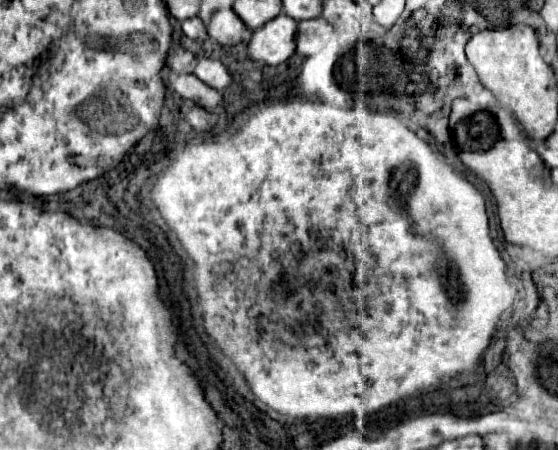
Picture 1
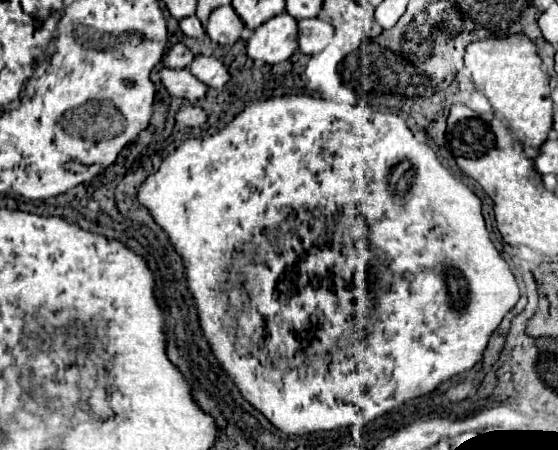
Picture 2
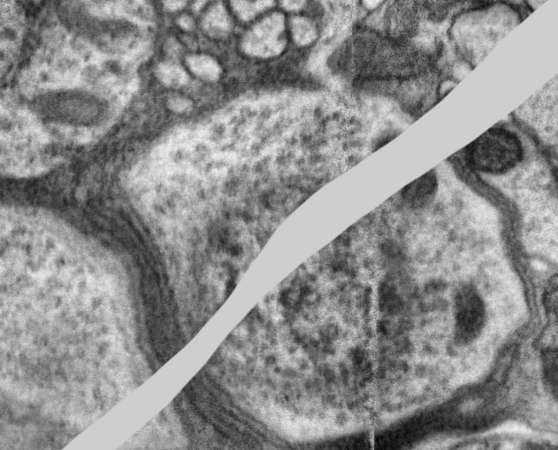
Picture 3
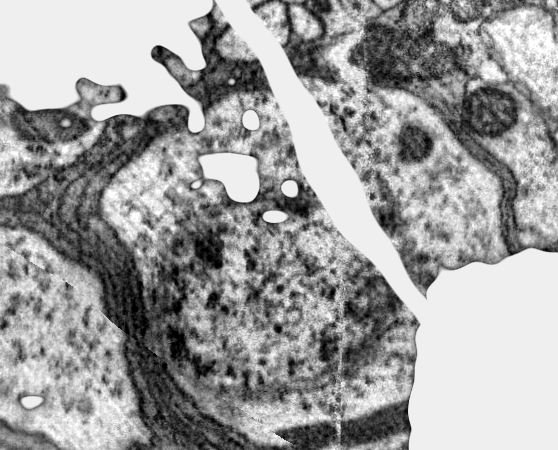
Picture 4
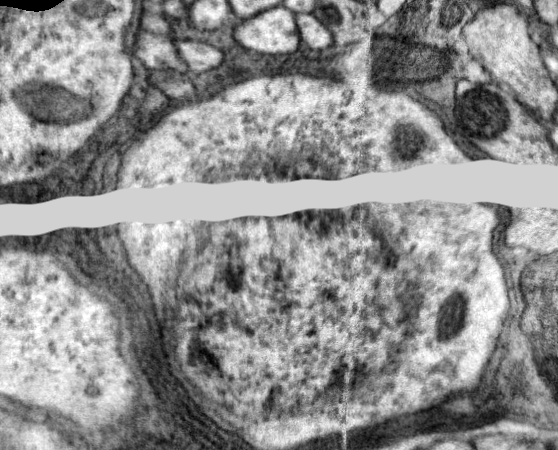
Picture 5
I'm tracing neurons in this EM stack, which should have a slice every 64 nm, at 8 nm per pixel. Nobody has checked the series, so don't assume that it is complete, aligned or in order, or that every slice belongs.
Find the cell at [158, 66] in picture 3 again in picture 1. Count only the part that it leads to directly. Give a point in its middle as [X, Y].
[190, 86]

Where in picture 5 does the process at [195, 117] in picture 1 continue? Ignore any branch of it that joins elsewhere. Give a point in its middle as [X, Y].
[176, 85]

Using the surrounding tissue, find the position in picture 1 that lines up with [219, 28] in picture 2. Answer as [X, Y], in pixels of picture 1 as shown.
[218, 28]

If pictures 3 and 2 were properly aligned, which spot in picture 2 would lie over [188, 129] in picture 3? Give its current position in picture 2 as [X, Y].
[197, 142]

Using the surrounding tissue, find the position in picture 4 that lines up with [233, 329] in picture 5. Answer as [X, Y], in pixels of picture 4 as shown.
[207, 306]

